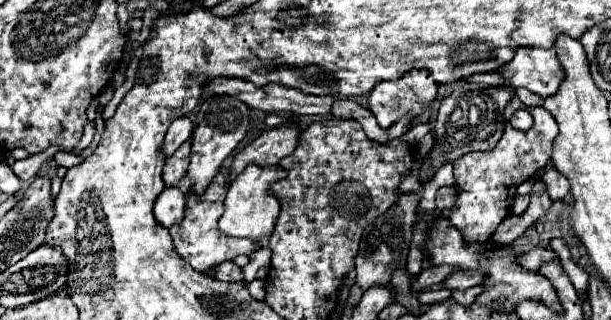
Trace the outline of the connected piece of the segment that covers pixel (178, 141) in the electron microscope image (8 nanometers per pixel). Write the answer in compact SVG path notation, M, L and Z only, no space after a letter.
M181 116L181 118L173 120L171 126L169 126L169 130L167 130L167 136L165 136L165 146L163 146L165 156L175 154L177 148L179 148L185 140L191 138L193 128L195 128L195 124L193 124L193 120L187 118L187 116Z

